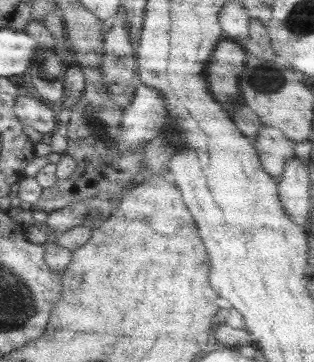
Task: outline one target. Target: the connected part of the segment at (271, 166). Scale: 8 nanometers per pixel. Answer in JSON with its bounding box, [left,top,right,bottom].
[254,125,294,181]

